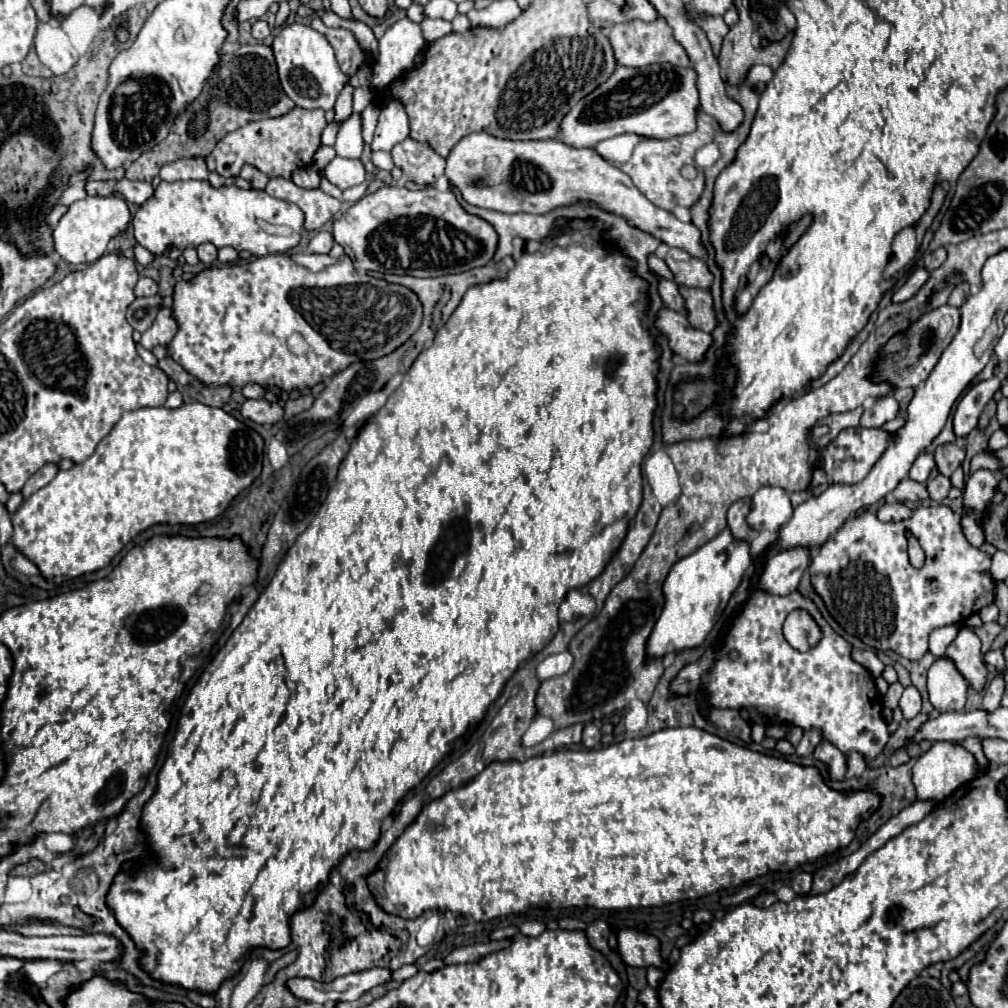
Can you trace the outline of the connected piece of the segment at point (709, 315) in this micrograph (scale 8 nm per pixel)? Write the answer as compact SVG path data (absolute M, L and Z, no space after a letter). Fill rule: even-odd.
M681 286L679 290L685 298L685 306L689 306L689 322L699 330L713 332L719 326L719 320L715 314L711 292L693 290L693 288L685 288L685 286Z

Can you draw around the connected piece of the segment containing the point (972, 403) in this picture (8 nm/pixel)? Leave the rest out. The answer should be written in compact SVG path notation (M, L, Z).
M997 376L977 382L975 386L971 386L965 396L961 398L961 402L957 404L955 416L953 416L953 426L955 426L955 436L963 438L967 436L979 420L979 414L983 412L983 408L987 406L987 402L993 398L993 394L1001 388L1001 380Z

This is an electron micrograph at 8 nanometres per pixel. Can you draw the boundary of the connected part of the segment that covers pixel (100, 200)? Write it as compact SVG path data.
M115 194L87 196L79 202L73 202L67 214L55 226L53 230L55 250L69 264L93 264L105 254L109 240L123 234L129 228L129 224L131 224L131 212L125 198L115 196Z

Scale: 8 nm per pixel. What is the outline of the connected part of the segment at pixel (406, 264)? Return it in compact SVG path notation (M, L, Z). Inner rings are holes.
M389 186L367 194L333 222L331 234L357 270L417 278L457 274L483 266L497 248L493 226L467 214L453 192L439 192L433 186L415 192Z

